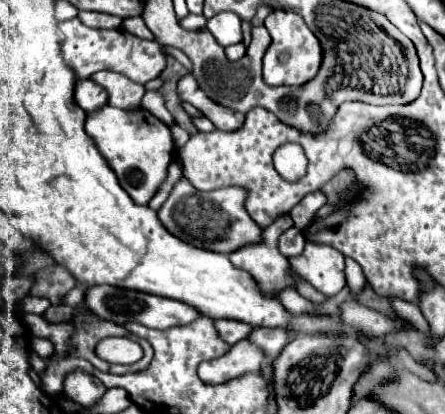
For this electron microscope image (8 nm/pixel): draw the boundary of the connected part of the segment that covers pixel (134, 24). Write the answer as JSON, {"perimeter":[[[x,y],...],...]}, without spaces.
{"perimeter":[[[129,17],[129,19],[123,19],[121,27],[127,29],[127,31],[131,31],[131,35],[135,35],[135,37],[155,39],[155,35],[149,31],[149,27],[145,25],[145,21],[143,21],[141,17]]]}

